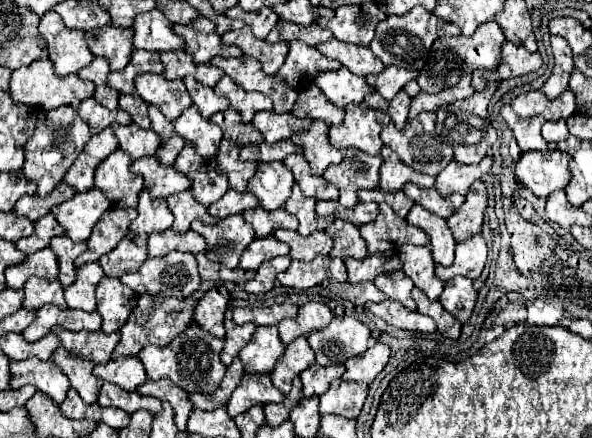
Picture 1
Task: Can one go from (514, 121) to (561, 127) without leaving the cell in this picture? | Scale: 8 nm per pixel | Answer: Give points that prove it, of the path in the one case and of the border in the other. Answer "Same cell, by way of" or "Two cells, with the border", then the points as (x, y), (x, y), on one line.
Two cells, with the border (547, 121), (544, 123), (541, 129), (543, 138), (550, 142), (557, 143)

